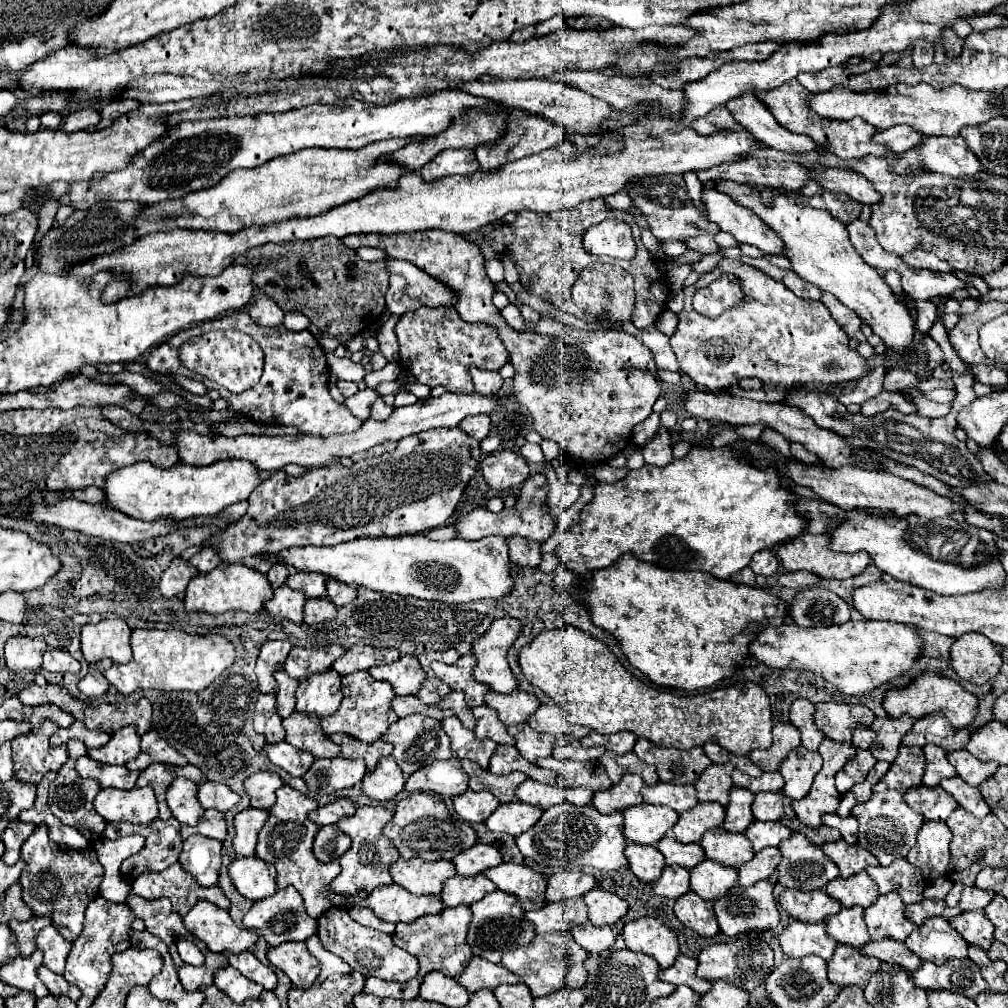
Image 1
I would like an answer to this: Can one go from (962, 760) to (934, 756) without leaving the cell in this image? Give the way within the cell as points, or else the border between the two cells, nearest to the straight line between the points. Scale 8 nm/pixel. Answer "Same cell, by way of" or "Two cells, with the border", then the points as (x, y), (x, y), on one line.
Two cells, with the border (946, 751), (946, 759), (954, 766), (954, 769), (957, 771), (958, 775)

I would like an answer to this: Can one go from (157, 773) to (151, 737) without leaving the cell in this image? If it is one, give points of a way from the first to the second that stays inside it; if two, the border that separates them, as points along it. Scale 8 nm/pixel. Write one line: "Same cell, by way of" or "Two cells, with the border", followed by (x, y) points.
Two cells, with the border (140, 771), (145, 770), (147, 766), (151, 766), (151, 764), (154, 763), (165, 763), (173, 766), (186, 766), (188, 763)

